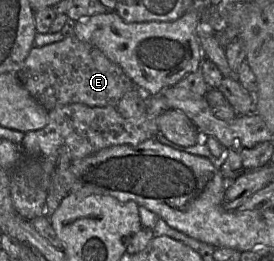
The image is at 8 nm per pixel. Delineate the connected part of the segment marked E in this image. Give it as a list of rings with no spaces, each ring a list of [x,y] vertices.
[[[74,35],[42,47],[34,46],[17,71],[17,77],[30,95],[48,111],[73,103],[116,107],[125,93],[136,88],[120,66],[111,62],[98,48]]]

